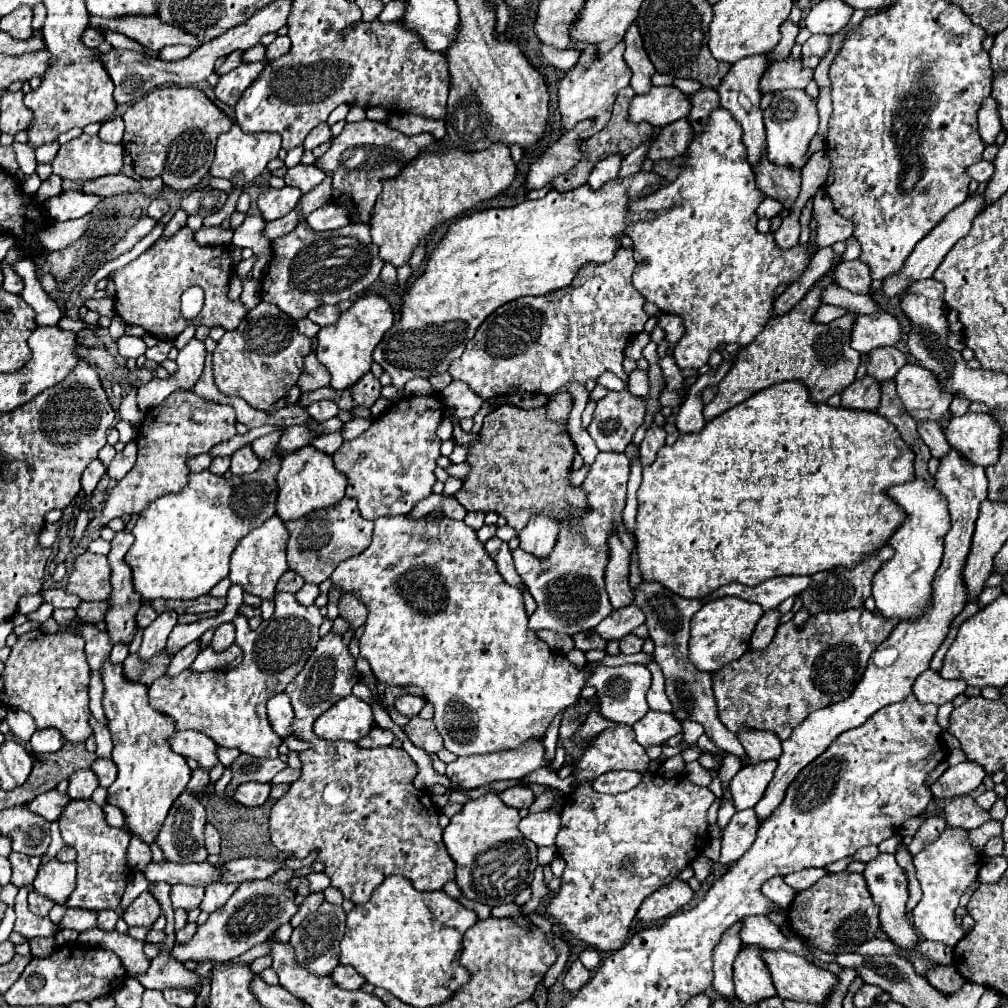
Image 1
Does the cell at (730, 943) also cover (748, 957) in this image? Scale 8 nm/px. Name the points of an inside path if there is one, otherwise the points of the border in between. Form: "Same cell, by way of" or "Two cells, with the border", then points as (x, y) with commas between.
Two cells, with the border (736, 998), (734, 982), (732, 979), (733, 964), (736, 960), (736, 957), (738, 956), (738, 953), (740, 952), (740, 949), (742, 949), (743, 944)

